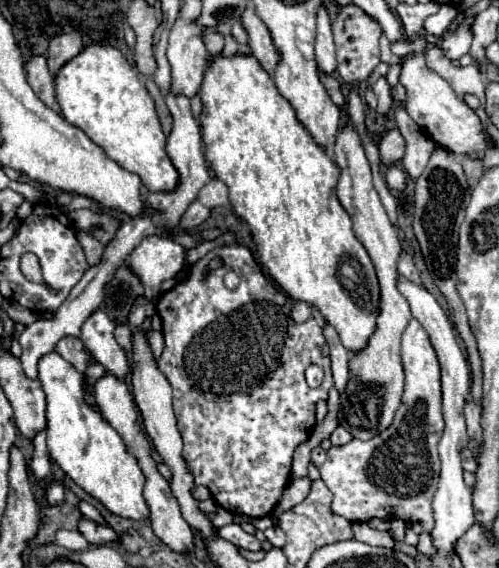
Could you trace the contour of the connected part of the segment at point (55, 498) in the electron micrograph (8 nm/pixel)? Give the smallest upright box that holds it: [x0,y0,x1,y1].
[47,483,65,505]

